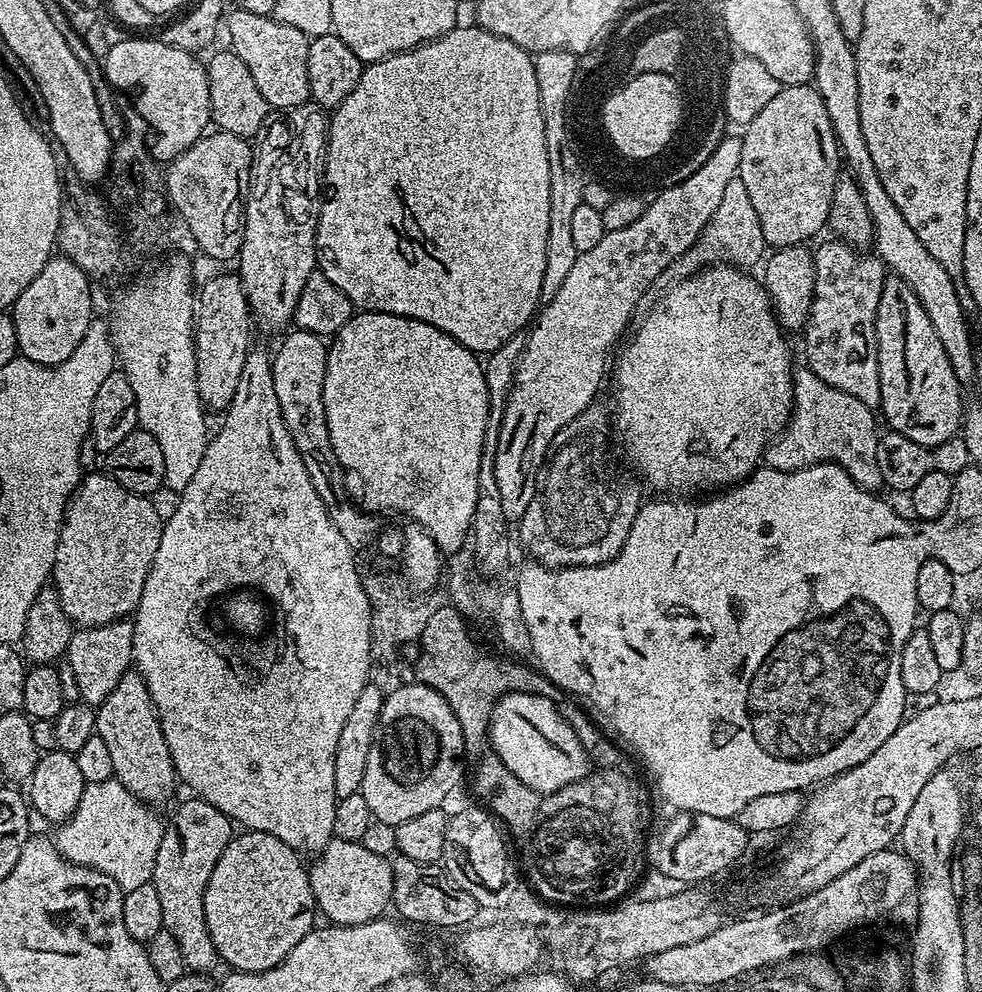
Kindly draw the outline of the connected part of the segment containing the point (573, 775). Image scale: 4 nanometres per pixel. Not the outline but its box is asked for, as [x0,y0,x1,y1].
[489,692,590,792]

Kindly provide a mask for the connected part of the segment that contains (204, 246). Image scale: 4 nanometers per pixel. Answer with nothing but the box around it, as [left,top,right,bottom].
[167,130,253,261]

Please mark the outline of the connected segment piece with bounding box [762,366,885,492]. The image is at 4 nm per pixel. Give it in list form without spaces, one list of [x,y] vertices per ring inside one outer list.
[[[807,366],[797,367],[792,374],[792,416],[787,428],[763,449],[763,463],[774,472],[803,472],[815,464],[836,464],[849,480],[876,492],[885,487],[878,468],[881,433],[876,432],[876,416],[858,398],[826,386]]]

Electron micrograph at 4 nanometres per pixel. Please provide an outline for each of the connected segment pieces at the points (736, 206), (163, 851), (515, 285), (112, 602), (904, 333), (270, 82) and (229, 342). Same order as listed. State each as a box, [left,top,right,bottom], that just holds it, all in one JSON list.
[[651,178,766,294],[150,799,234,974],[316,26,550,354],[50,474,164,628],[876,275,962,448],[226,10,310,110],[194,275,253,409]]

